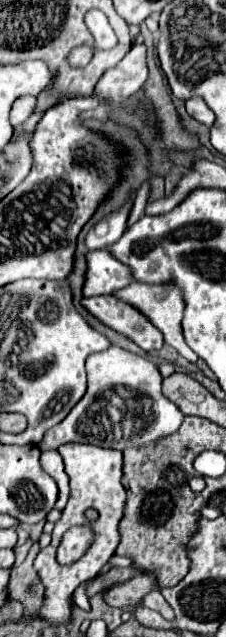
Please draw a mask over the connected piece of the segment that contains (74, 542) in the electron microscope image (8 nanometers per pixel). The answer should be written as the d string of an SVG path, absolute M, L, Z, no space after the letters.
M73 527L73 529L69 529L63 535L63 541L59 545L57 561L61 565L77 561L85 553L85 549L89 547L91 541L93 541L93 531L89 527Z

